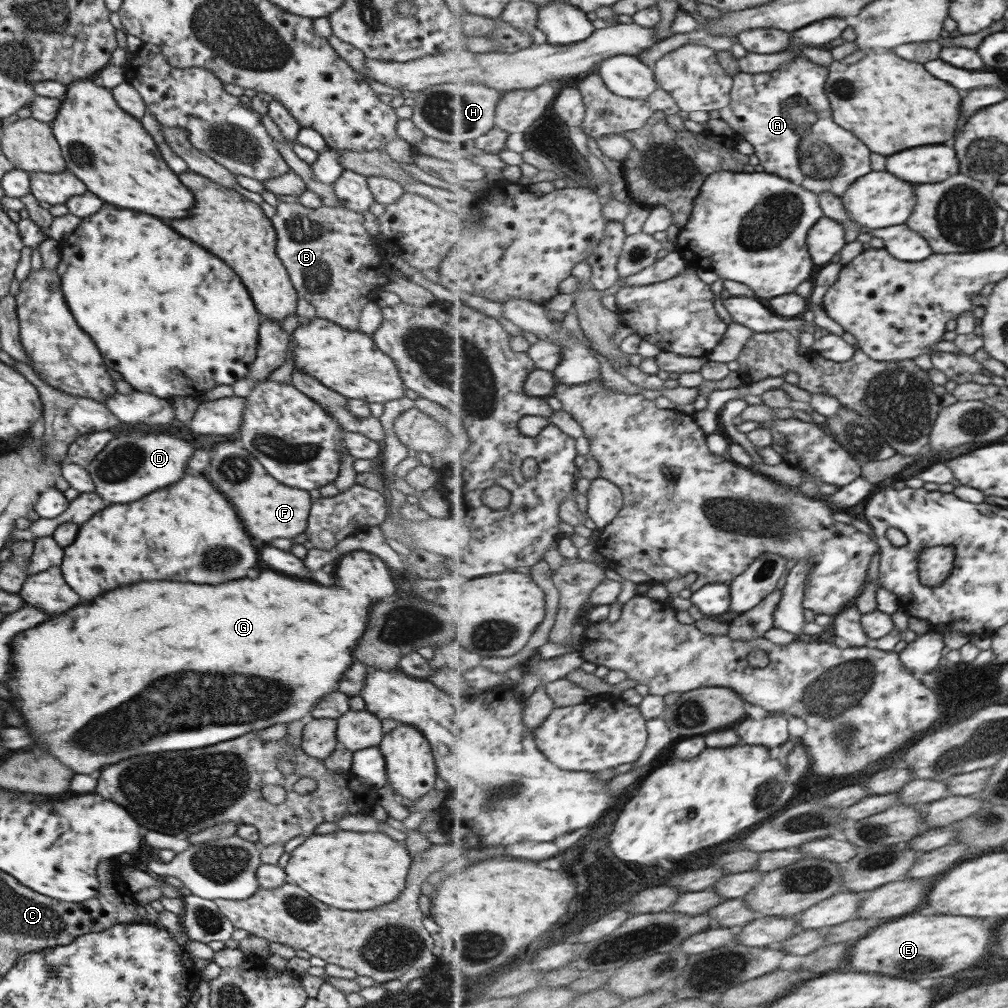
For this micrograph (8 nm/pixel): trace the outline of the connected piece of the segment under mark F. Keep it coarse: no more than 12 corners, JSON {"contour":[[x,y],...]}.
{"contour":[[217,443],[205,474],[245,532],[305,530],[307,492],[279,484],[243,447]]}

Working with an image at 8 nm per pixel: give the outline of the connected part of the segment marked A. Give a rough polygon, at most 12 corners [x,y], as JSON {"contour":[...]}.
{"contour":[[829,66],[734,76],[720,118],[765,172],[842,198],[873,152],[833,122]]}

